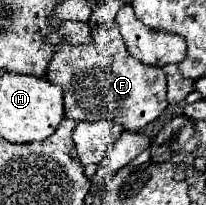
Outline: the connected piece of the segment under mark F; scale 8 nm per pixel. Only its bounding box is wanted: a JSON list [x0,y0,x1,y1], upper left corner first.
[46,19,168,131]

